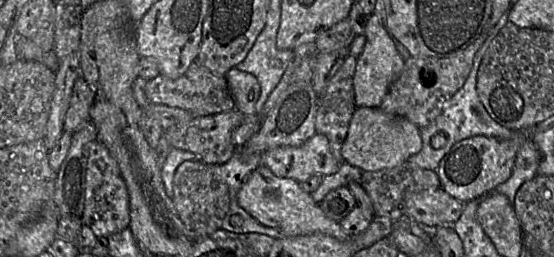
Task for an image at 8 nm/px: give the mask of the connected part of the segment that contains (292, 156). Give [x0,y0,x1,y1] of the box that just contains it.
[261,133,340,182]

